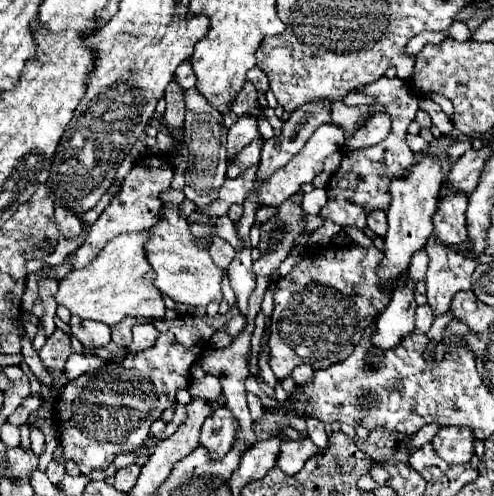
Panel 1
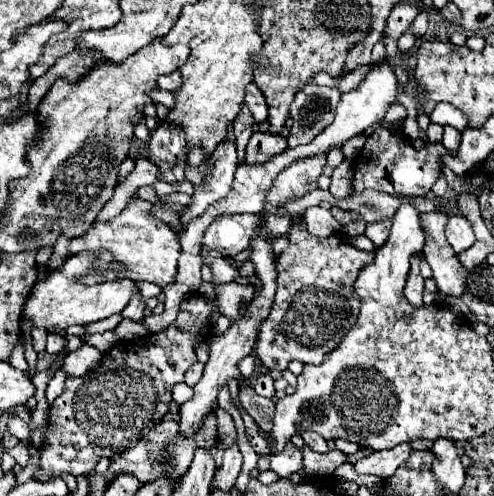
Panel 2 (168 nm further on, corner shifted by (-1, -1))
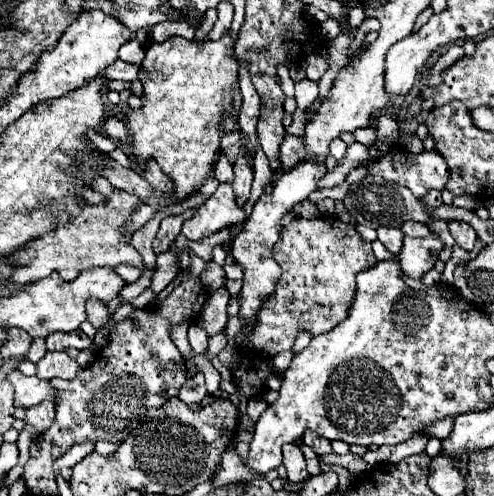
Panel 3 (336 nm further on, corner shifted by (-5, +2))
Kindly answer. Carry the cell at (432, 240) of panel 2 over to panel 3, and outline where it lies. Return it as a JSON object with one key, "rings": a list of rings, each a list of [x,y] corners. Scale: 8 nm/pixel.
{"rings":[[[405,222],[401,226],[401,232],[405,232],[405,236],[413,236],[413,238],[417,238],[417,236],[431,236],[433,234],[427,224],[417,224],[417,222]]]}

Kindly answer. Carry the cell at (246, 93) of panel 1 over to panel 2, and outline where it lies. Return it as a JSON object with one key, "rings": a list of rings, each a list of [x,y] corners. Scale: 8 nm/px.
{"rings":[[[243,105],[241,107],[241,113],[237,115],[235,123],[233,123],[233,133],[235,133],[235,145],[237,145],[237,159],[239,159],[239,165],[245,163],[245,147],[247,147],[247,141],[251,139],[253,135],[253,119],[251,119],[251,111]]]}

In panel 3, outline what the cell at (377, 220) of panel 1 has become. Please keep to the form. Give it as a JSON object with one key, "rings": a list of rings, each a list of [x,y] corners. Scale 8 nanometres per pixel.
{"rings":[[[377,228],[377,236],[383,242],[383,246],[391,252],[391,254],[399,254],[401,252],[401,244],[403,244],[403,232],[399,228]]]}

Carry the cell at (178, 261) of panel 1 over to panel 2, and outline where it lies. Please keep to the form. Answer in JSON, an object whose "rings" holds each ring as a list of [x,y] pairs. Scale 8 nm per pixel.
{"rings":[[[131,197],[129,203],[125,205],[125,209],[117,217],[113,217],[105,223],[95,221],[85,231],[83,237],[75,237],[69,241],[69,255],[67,257],[73,257],[73,255],[83,253],[83,251],[95,253],[95,251],[105,249],[113,255],[113,259],[117,263],[123,265],[123,271],[111,271],[111,269],[89,271],[81,277],[81,283],[93,285],[93,283],[115,279],[119,275],[125,275],[131,281],[149,281],[149,283],[155,283],[159,287],[165,287],[173,281],[173,277],[177,273],[177,259],[181,255],[181,245],[177,241],[177,235],[171,231],[171,227],[165,225],[155,215],[151,215],[149,209],[151,209],[149,201],[143,201],[139,197]]]}

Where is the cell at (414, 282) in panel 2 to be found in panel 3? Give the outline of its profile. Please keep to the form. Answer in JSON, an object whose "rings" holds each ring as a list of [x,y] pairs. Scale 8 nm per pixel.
{"rings":[[[437,236],[405,238],[403,248],[399,252],[403,272],[413,280],[421,280],[423,274],[433,268],[441,248],[443,248],[443,244]]]}

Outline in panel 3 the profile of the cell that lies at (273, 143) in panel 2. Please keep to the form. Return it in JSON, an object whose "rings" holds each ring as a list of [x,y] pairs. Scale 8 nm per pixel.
{"rings":[[[287,134],[287,136],[283,138],[283,142],[281,142],[281,154],[279,154],[281,166],[283,166],[285,170],[291,170],[297,162],[305,160],[305,156],[307,156],[307,152],[303,150],[301,138]]]}

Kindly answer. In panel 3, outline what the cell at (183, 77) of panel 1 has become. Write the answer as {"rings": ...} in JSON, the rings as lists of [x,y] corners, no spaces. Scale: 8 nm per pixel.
{"rings":[[[117,60],[115,64],[111,64],[103,76],[107,80],[127,80],[127,82],[133,82],[139,78],[139,72],[143,72],[141,66],[137,64],[129,64],[129,62],[123,62],[123,60]]]}

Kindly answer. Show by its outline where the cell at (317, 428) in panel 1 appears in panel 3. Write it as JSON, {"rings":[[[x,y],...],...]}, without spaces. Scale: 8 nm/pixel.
{"rings":[[[305,432],[303,436],[303,444],[307,444],[317,456],[323,456],[323,454],[331,454],[331,442],[317,436],[315,432]]]}

